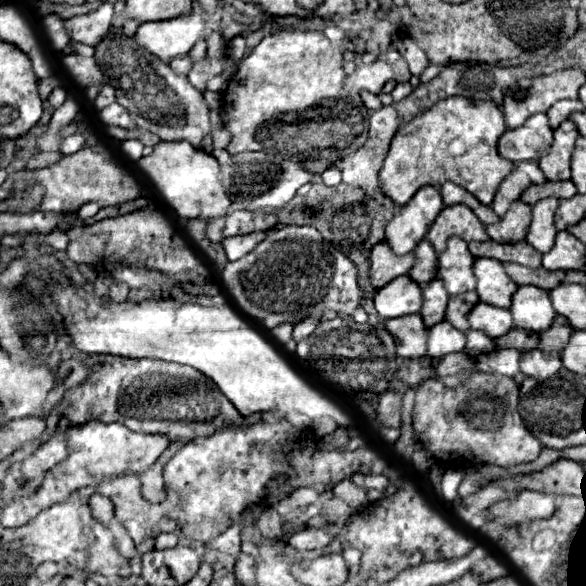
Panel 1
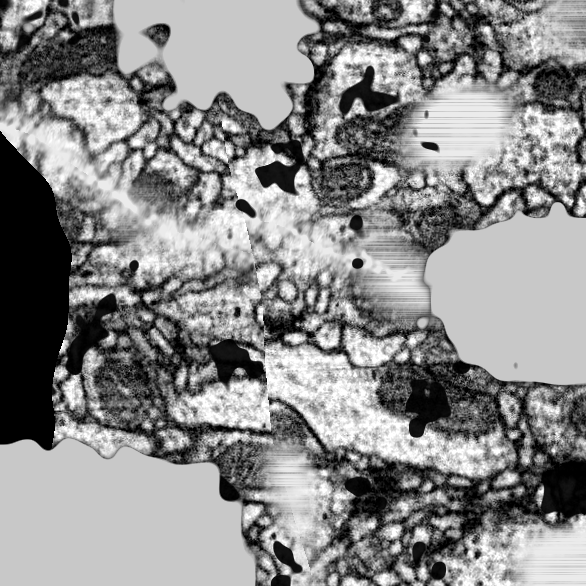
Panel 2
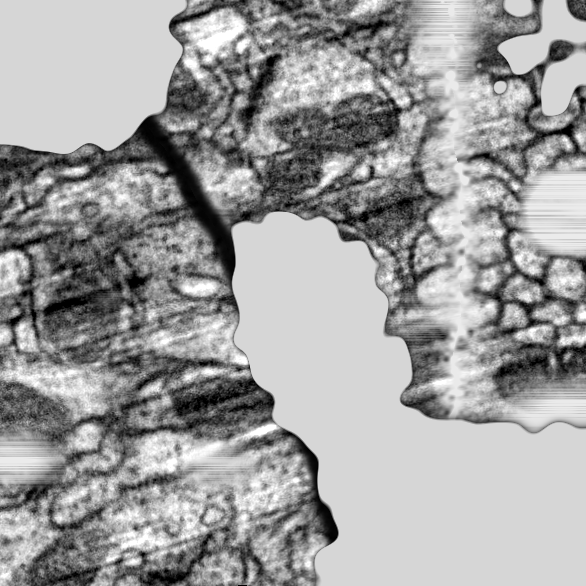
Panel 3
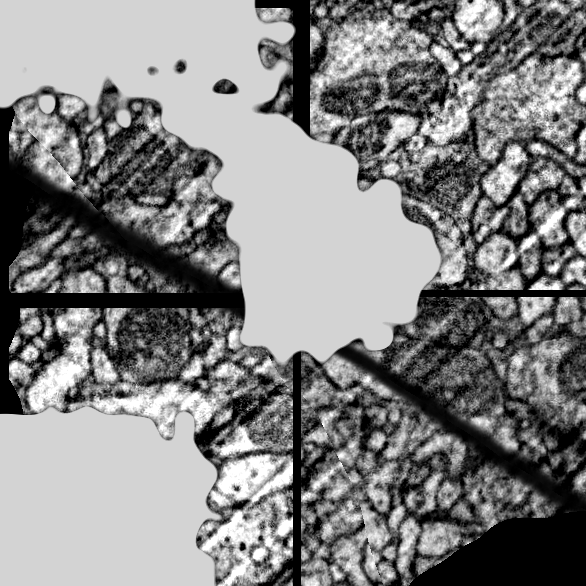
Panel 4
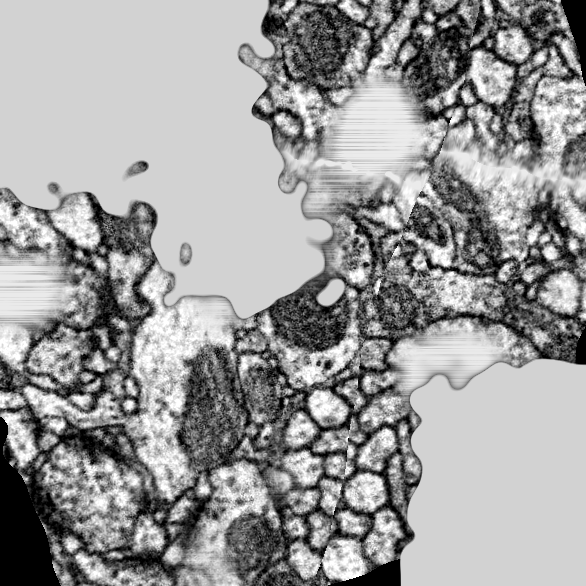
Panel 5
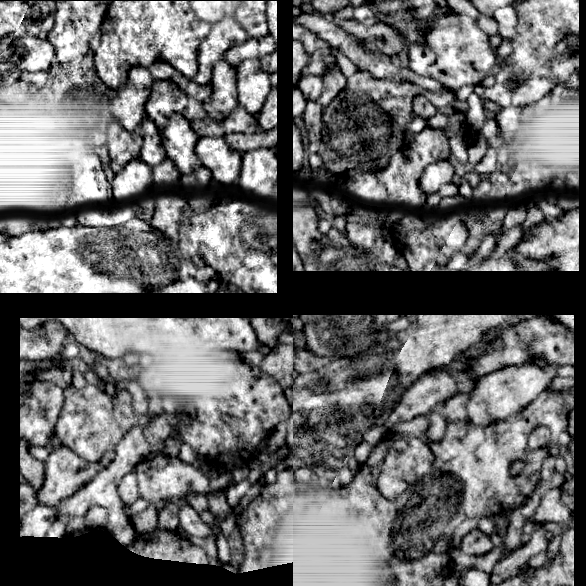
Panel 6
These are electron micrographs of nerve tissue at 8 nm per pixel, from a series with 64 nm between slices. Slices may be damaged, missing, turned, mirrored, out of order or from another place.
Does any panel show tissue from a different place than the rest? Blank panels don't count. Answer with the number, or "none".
none

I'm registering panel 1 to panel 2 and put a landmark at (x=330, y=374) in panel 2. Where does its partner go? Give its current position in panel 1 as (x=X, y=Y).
(x=248, y=339)

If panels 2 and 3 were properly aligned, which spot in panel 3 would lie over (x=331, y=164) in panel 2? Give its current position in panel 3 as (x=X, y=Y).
(x=274, y=159)

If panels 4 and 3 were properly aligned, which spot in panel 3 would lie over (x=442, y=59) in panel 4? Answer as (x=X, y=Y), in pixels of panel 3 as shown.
(x=392, y=91)

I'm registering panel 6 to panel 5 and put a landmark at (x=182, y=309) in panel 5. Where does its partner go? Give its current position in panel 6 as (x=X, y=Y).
(x=21, y=272)

